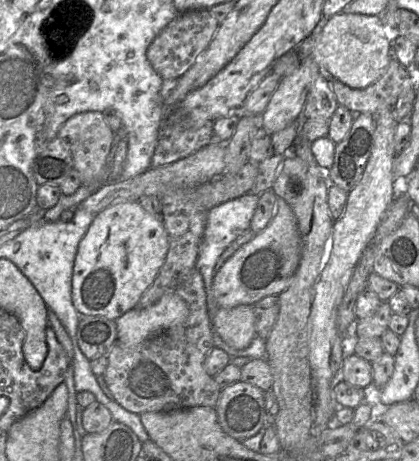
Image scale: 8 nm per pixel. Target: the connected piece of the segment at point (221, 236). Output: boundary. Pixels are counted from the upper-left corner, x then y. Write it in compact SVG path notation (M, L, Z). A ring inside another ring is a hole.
M249 192L240 197L223 202L208 210L205 232L200 244L197 258L197 267L203 277L206 291L207 308L209 314L211 315L211 320L219 309L213 293L213 279L215 275L216 262L224 250L236 238L251 229L251 220L256 210L258 199L259 195Z

